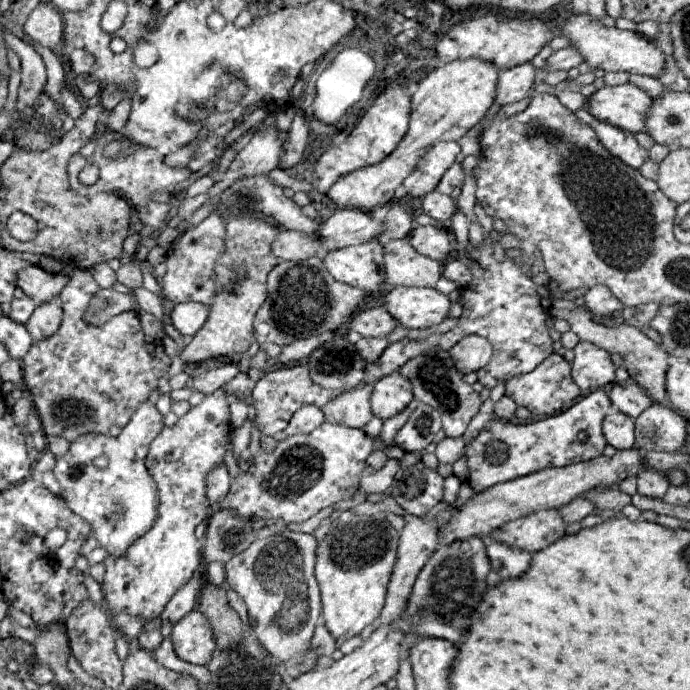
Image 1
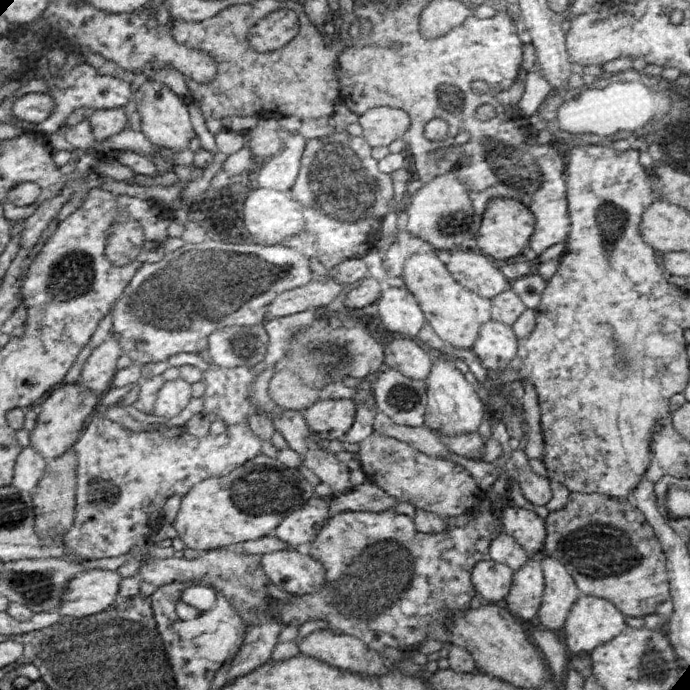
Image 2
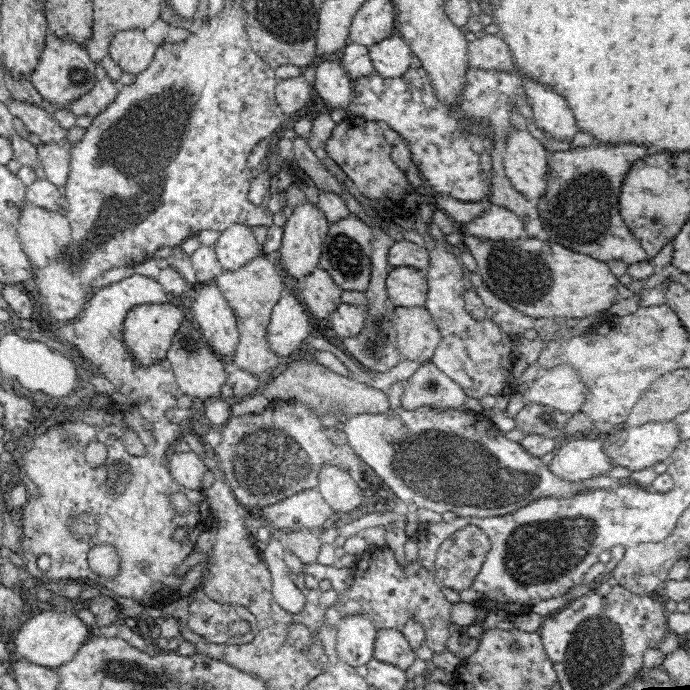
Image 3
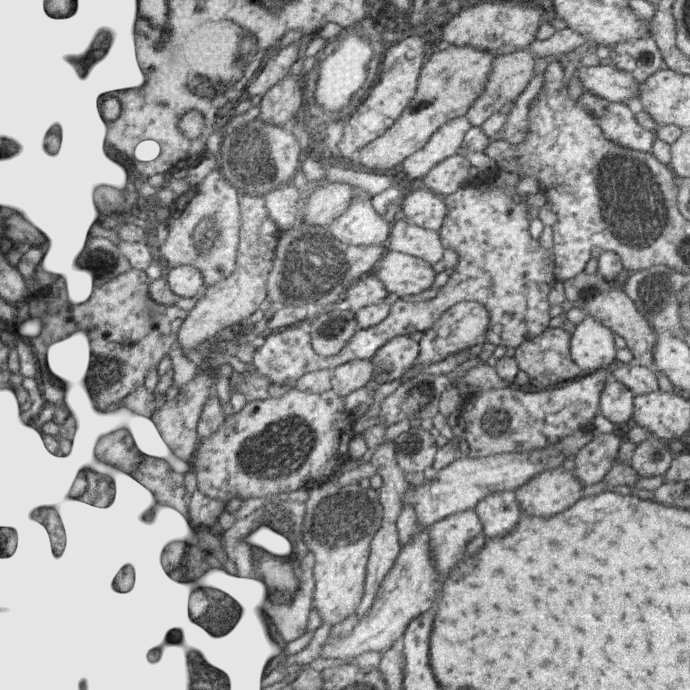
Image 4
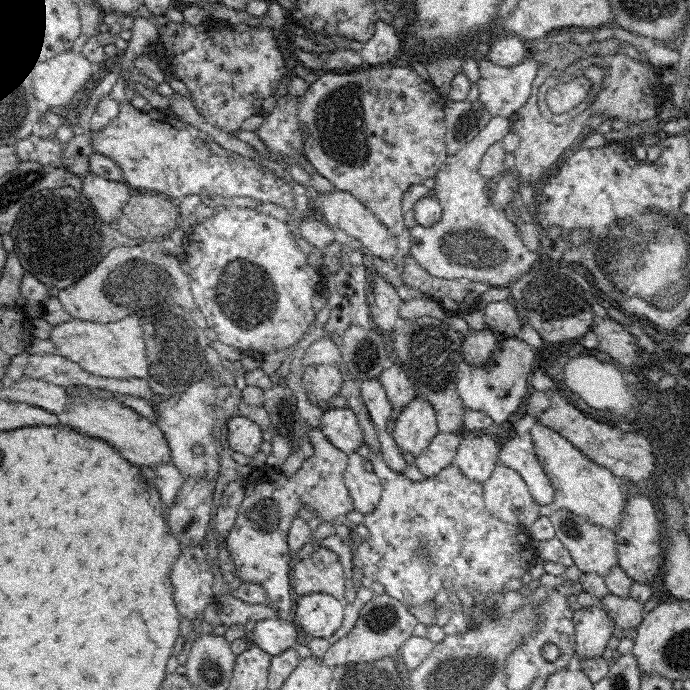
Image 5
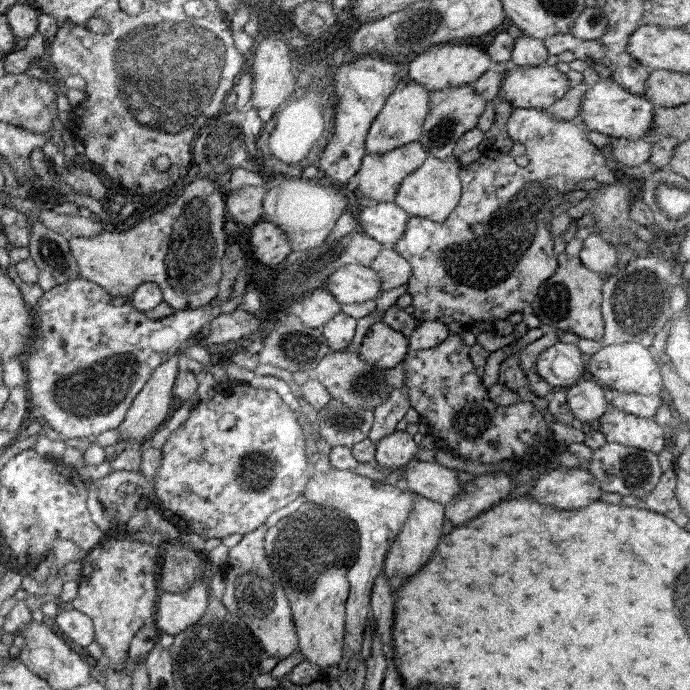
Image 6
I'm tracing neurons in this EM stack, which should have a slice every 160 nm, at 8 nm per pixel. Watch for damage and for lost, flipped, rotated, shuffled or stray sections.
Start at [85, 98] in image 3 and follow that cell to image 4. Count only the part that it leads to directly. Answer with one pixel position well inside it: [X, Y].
[620, 126]

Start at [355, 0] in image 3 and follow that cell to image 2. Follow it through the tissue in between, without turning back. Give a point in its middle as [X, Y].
[561, 594]

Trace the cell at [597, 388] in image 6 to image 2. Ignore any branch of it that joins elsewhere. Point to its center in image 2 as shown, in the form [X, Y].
[491, 582]

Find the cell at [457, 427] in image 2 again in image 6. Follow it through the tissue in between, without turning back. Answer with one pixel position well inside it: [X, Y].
[353, 283]

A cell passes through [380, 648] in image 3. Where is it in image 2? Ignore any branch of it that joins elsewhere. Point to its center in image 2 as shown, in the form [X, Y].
[103, 125]

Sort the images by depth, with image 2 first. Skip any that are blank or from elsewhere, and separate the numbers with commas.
2, 3, 1, 4, 5, 6

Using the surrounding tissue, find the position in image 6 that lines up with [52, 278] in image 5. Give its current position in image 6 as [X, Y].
[256, 663]

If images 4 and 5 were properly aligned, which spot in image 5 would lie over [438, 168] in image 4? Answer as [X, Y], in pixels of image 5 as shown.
[515, 483]

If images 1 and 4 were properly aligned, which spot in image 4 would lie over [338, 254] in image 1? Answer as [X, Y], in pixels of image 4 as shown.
[345, 223]

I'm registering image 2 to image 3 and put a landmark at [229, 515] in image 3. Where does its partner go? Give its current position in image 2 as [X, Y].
[333, 119]

